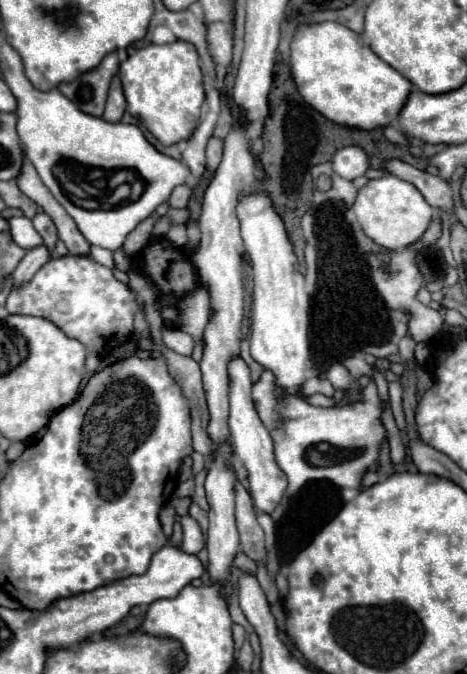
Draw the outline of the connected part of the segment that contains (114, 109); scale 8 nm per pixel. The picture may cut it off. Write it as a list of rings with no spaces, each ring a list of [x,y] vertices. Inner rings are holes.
[[[114,76],[102,118],[106,122],[120,122],[124,110],[126,110],[126,100],[124,100],[124,94],[122,94],[122,84],[120,84],[120,78]]]

